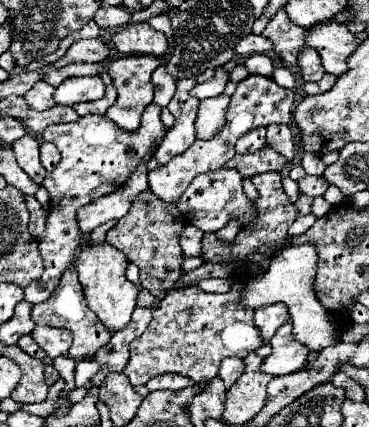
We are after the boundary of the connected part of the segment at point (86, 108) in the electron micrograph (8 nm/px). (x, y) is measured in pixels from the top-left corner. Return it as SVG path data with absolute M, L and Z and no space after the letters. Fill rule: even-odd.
M108 85L108 87L106 87L106 95L104 95L102 99L90 101L90 103L78 103L78 105L74 105L74 111L76 111L80 117L84 117L84 115L104 115L106 109L108 109L110 105L114 105L116 99L118 99L118 93L116 93L114 85Z

